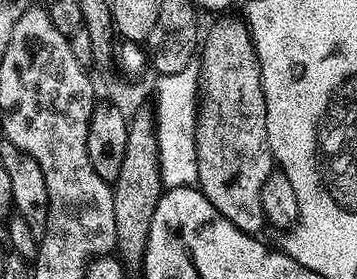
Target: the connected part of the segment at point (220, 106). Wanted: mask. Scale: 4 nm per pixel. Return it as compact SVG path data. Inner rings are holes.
M241 18L222 19L206 35L206 44L201 44L202 63L197 64L198 69L198 120L194 125L194 140L196 141L196 157L198 158L198 182L197 186L212 201L212 205L236 229L258 233L261 227L264 227L264 209L260 205L260 189L264 187L264 181L270 176L270 172L275 170L276 164L274 154L270 152L270 132L266 125L266 102L264 101L264 89L262 88L262 74L258 65L258 54L254 48L254 42L250 40L250 28L246 26Z

